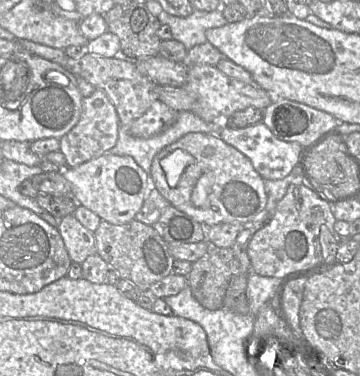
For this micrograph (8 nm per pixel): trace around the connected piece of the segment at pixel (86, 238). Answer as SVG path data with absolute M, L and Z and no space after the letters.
M73 215L61 218L57 229L73 262L81 264L88 256L96 253L94 233L85 228Z

